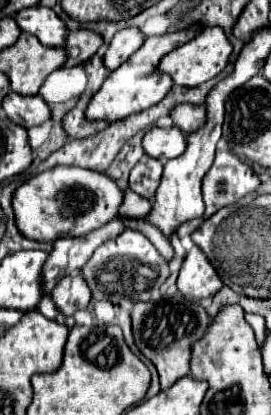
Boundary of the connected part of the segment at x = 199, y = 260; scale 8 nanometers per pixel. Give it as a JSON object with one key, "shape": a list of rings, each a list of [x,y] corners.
{"shape":[[[194,246],[186,258],[184,264],[180,268],[178,274],[178,290],[186,296],[186,298],[206,298],[216,294],[222,288],[222,280],[218,276],[218,272],[214,270],[214,266],[208,262],[206,254]]]}

